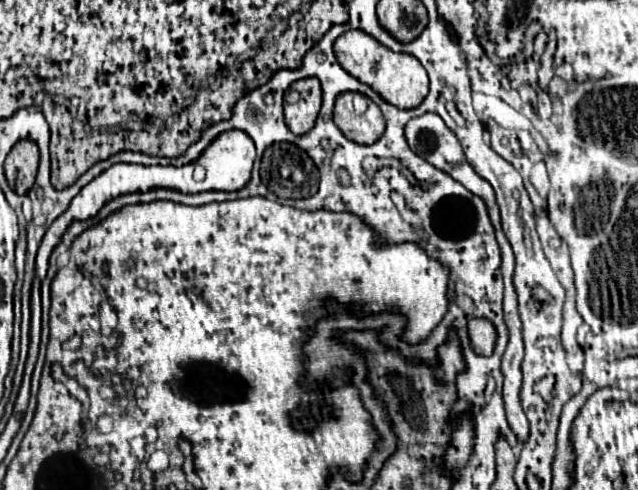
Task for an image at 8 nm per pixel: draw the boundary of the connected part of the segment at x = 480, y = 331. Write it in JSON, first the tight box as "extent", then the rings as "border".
{"extent":[469,319,495,355],"border":[[[471,319],[469,321],[469,335],[473,349],[479,355],[491,355],[495,345],[495,329],[487,319]]]}

